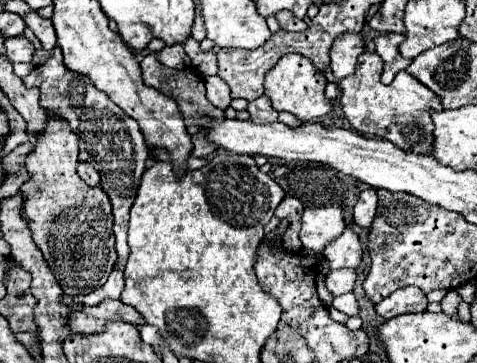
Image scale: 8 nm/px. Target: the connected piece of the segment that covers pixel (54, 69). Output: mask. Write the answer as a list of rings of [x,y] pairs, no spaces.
[[[56,46],[52,50],[52,58],[42,66],[36,66],[34,72],[24,76],[26,86],[40,88],[40,106],[52,114],[58,114],[70,122],[72,132],[80,138],[80,160],[94,162],[100,172],[100,186],[112,200],[112,214],[114,214],[114,236],[116,236],[116,252],[118,260],[116,266],[124,268],[128,258],[128,244],[126,244],[126,224],[130,206],[136,196],[136,186],[140,184],[140,176],[146,170],[148,146],[144,136],[136,124],[120,106],[116,106],[108,94],[100,92],[88,76],[72,72],[62,62],[62,52]]]

